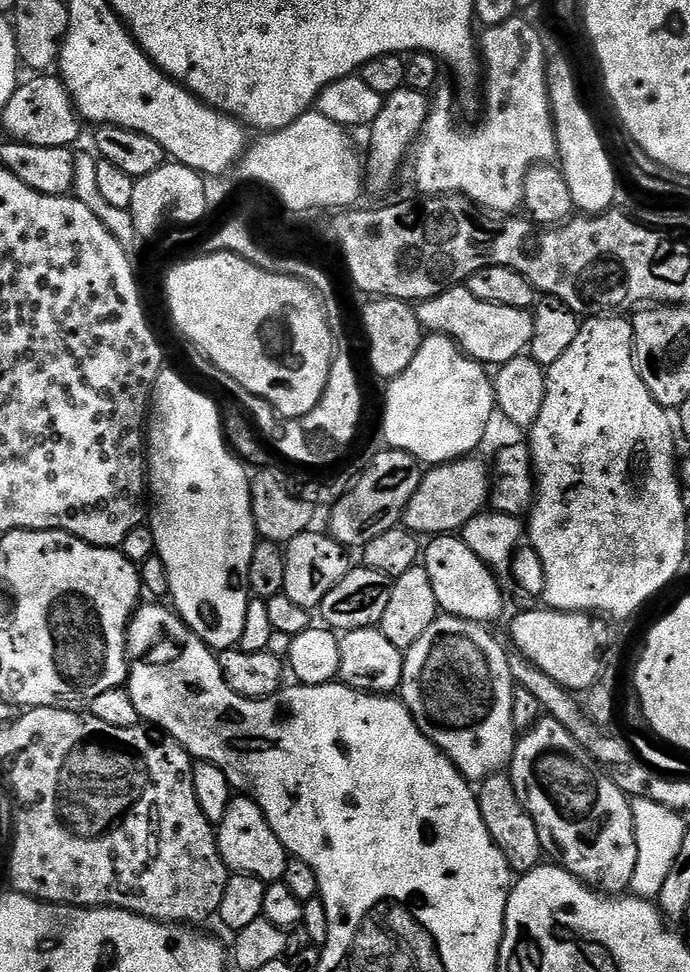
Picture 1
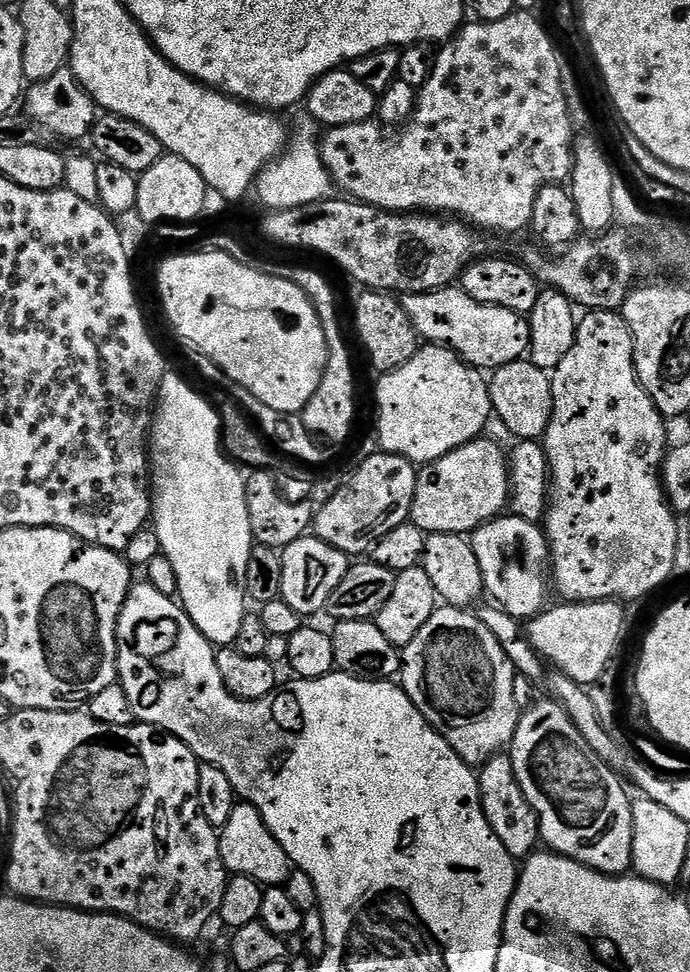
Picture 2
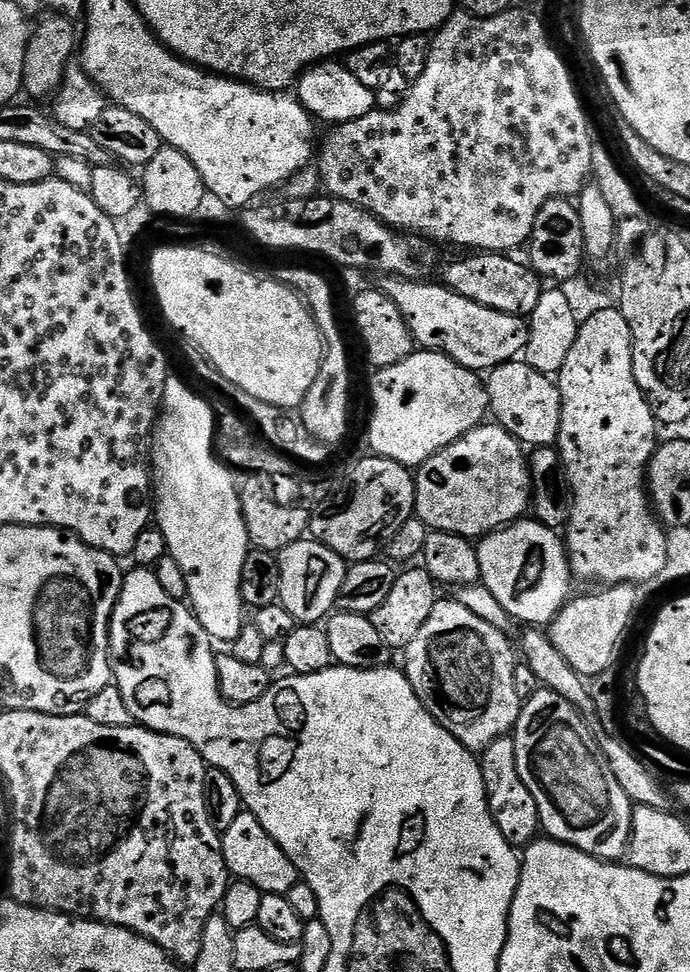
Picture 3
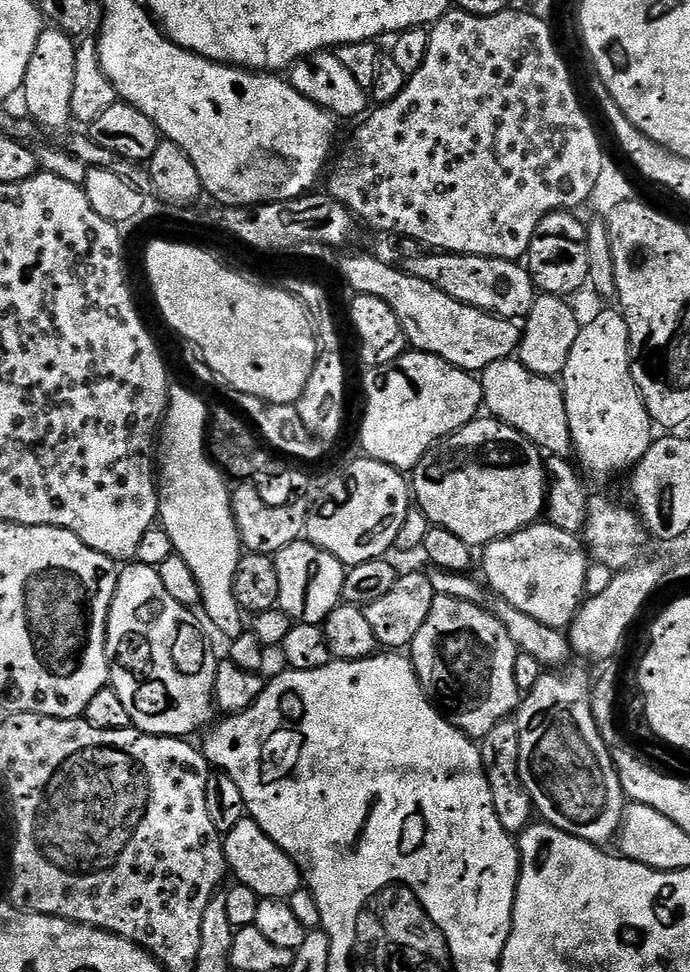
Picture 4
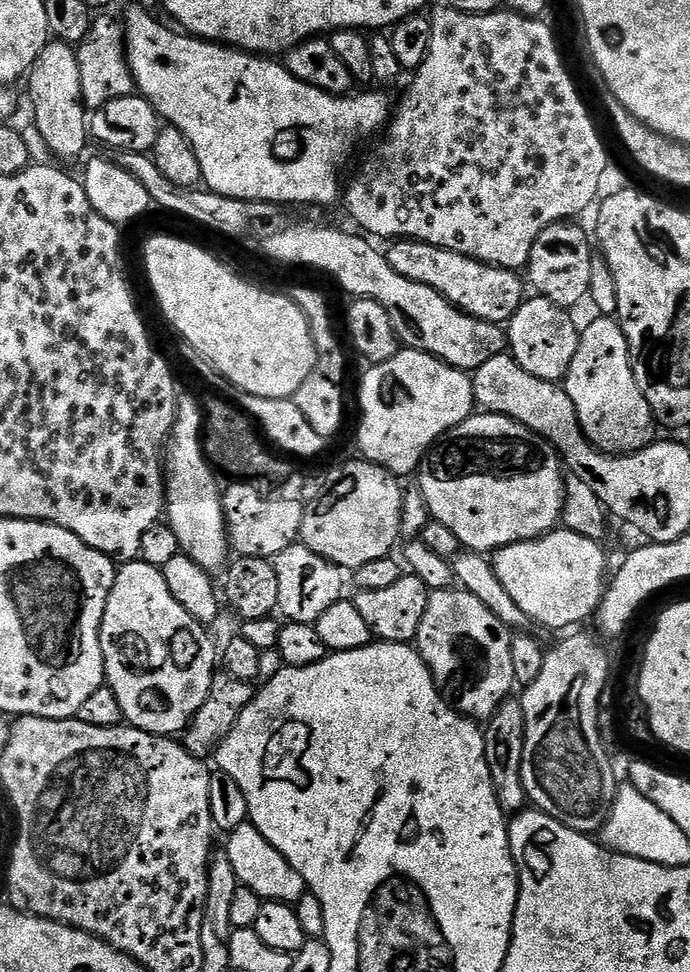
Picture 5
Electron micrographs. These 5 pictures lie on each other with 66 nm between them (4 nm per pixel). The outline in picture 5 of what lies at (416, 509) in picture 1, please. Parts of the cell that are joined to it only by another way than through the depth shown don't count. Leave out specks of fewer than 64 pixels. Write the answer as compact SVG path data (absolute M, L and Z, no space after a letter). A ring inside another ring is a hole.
M484 412L483 414L473 414L468 419L463 420L459 426L452 429L451 433L439 441L424 457L419 469L418 487L420 493L426 498L426 506L430 510L432 520L437 524L446 526L446 530L454 530L454 534L459 538L461 545L465 549L485 554L495 553L498 548L505 548L511 544L517 544L523 540L533 540L539 536L553 531L561 523L564 514L564 478L566 469L556 452L553 444L548 443L538 434L534 434L526 426L514 422L505 416L497 416L494 412Z

